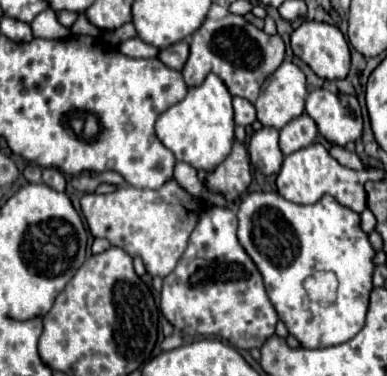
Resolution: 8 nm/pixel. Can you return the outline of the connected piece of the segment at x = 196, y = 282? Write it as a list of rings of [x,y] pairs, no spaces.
[[[210,206],[202,212],[186,252],[176,268],[164,278],[160,310],[182,334],[212,334],[240,350],[250,350],[260,348],[274,334],[278,316],[266,296],[258,268],[236,238],[236,226],[238,218],[234,218],[234,212],[228,208]]]

